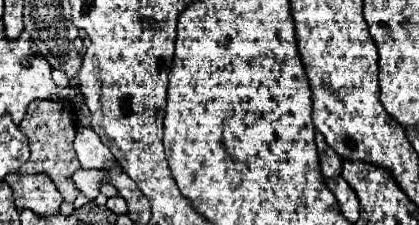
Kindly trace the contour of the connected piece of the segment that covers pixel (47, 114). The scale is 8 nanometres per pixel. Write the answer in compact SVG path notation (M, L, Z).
M51 99L31 101L27 115L21 121L19 129L23 135L27 135L29 145L31 145L31 159L25 165L21 165L19 173L47 173L57 185L63 199L67 203L73 203L79 191L71 177L77 169L81 169L81 165L73 149L73 139L77 133L77 115L75 115L71 101L51 101Z

